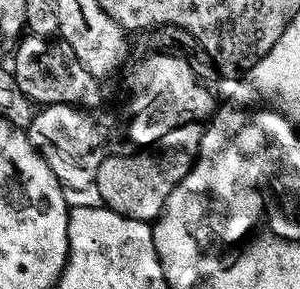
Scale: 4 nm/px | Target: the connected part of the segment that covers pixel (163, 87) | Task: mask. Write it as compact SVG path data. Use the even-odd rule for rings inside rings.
M152 51L147 54L132 69L132 78L128 85L132 88L132 98L128 101L128 106L124 109L124 137L132 147L151 147L155 145L166 131L174 127L182 127L191 121L207 122L218 108L217 98L212 98L212 93L207 84L197 77L196 72L188 66L181 57L166 55L159 51Z

